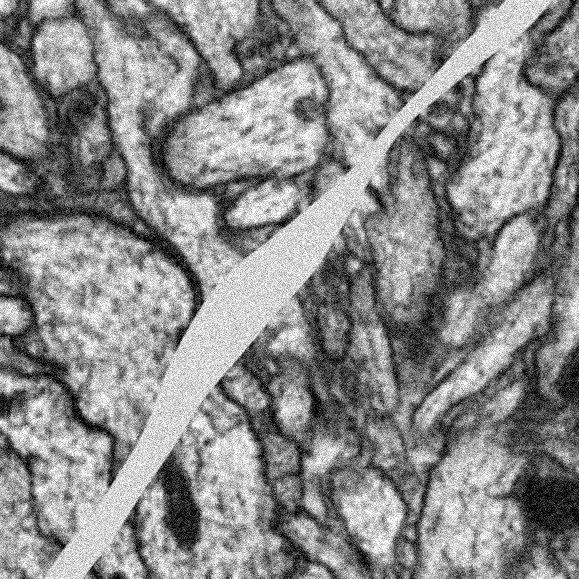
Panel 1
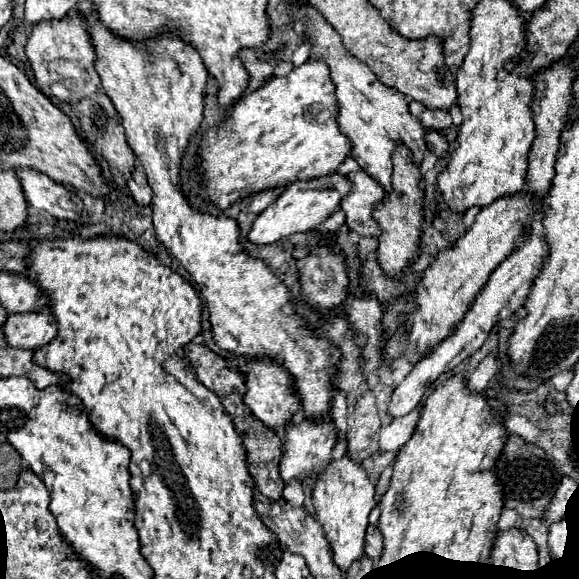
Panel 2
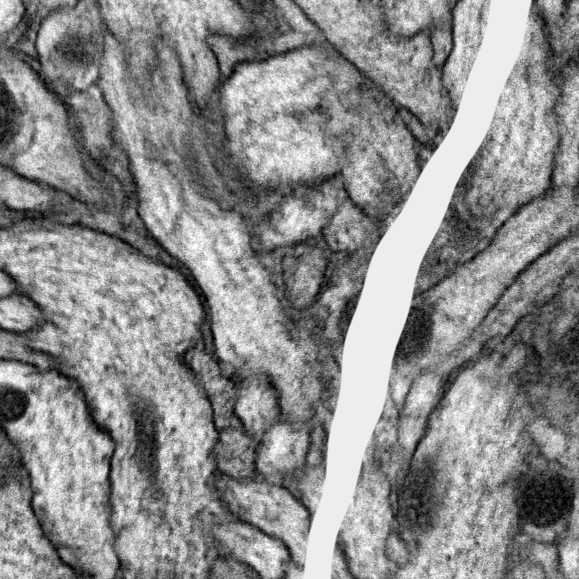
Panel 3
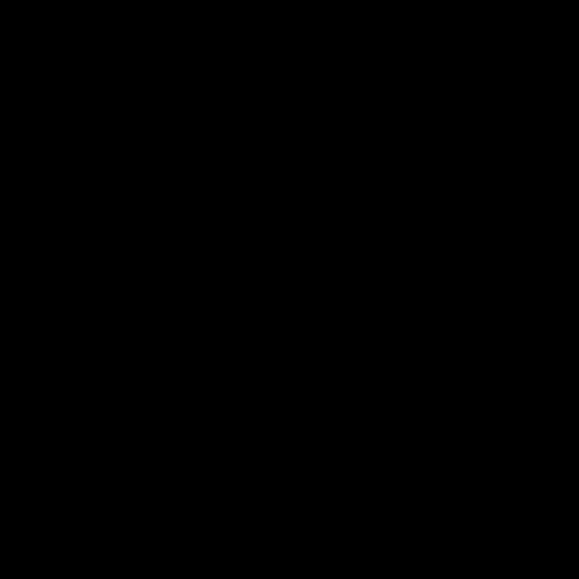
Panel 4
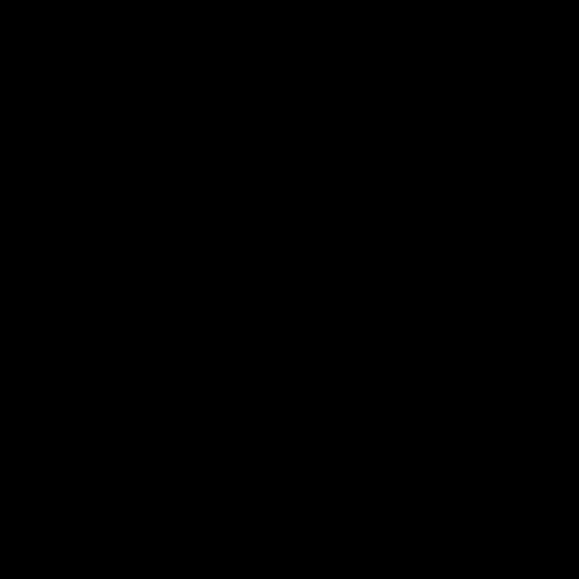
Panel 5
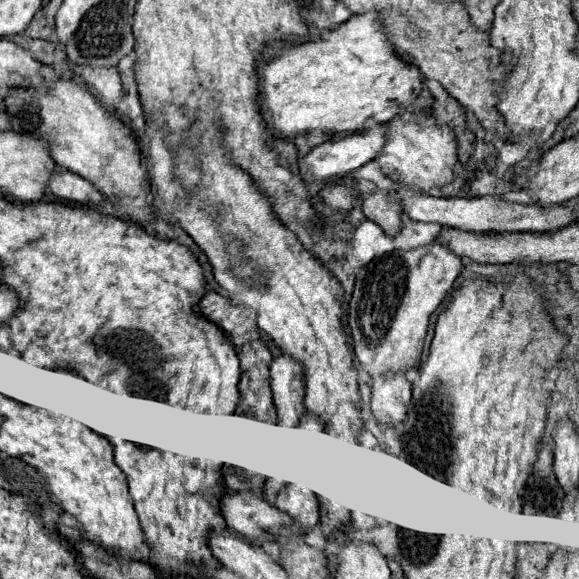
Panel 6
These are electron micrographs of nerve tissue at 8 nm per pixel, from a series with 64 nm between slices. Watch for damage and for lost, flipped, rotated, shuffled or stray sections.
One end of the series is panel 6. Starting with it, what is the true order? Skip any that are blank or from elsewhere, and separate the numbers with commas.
6, 3, 2, 1

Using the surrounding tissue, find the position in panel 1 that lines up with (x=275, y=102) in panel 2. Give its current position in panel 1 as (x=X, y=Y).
(x=271, y=96)

